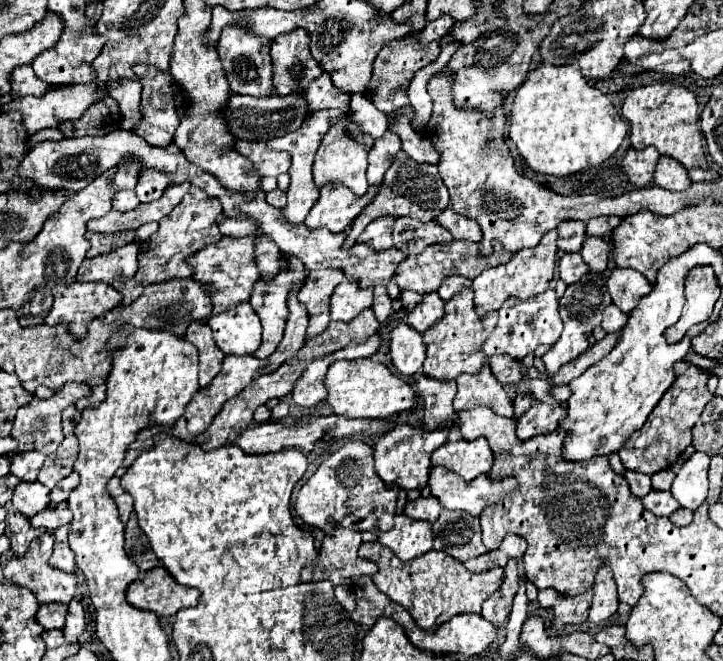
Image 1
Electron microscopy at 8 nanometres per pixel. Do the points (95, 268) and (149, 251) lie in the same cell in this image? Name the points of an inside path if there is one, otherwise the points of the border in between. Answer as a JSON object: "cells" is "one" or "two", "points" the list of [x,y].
{"cells":"two","points":[[112,285],[115,281],[122,281],[125,279],[133,278],[133,275],[135,275],[135,273],[138,271],[139,243]]}

